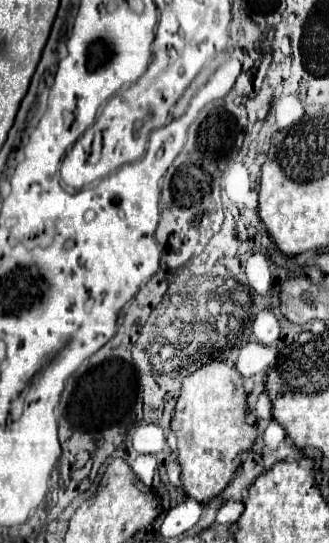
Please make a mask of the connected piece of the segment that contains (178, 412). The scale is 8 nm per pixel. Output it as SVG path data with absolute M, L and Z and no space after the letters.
M209 361L183 379L181 395L171 419L179 443L181 481L187 497L207 503L231 481L245 451L257 437L257 427L247 423L247 393L237 369L225 361Z

